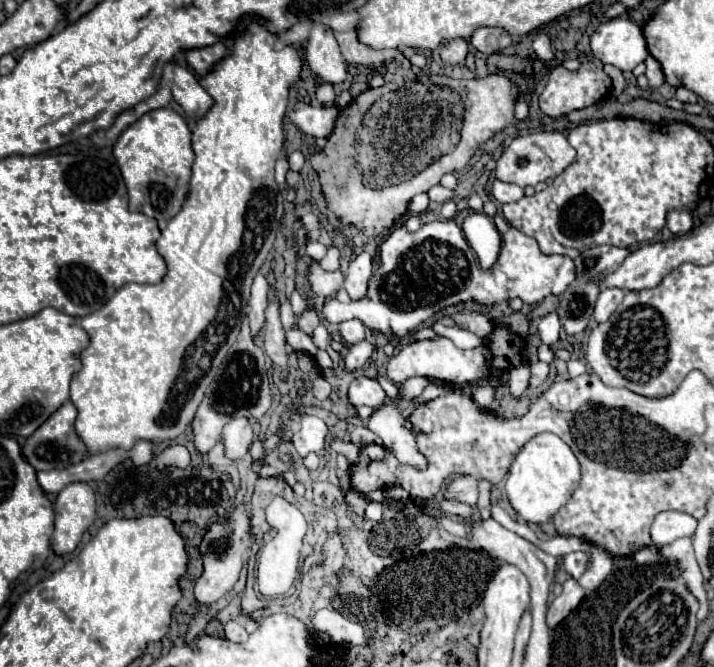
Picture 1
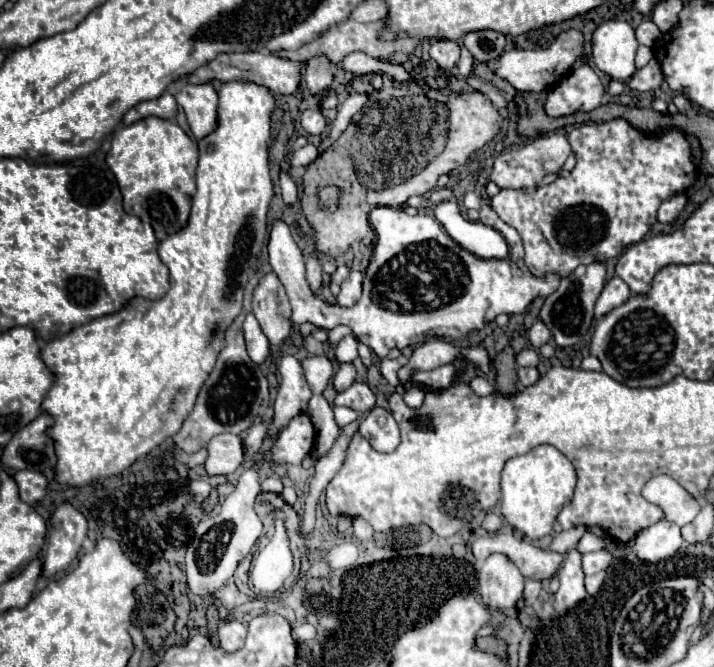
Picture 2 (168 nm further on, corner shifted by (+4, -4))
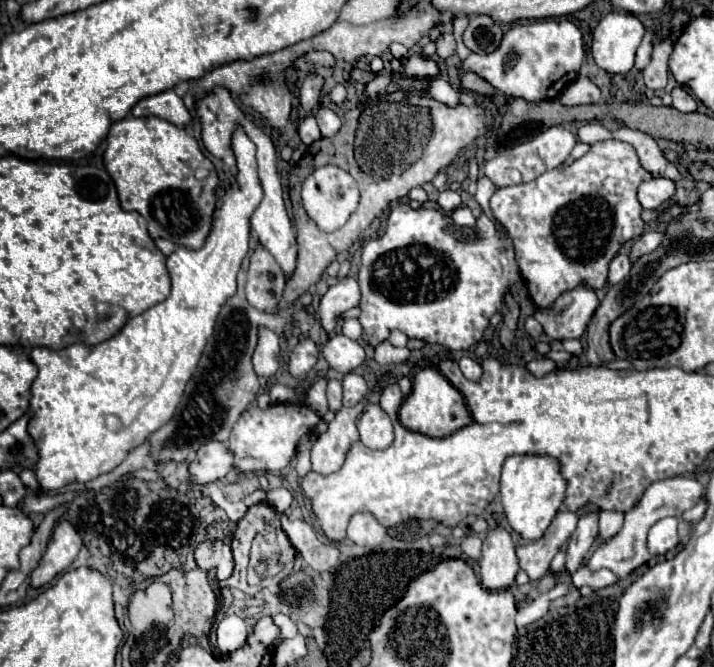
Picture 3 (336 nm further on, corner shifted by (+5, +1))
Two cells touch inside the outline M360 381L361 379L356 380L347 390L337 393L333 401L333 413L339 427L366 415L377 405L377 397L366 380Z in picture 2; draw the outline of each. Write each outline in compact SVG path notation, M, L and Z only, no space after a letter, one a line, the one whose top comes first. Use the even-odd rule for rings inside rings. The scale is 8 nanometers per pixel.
M356 380L347 390L337 393L333 407L346 407L355 410L359 416L366 415L377 405L377 397L366 380Z
M333 407L333 413L339 427L346 426L346 424L350 424L359 417L355 410L346 407Z

